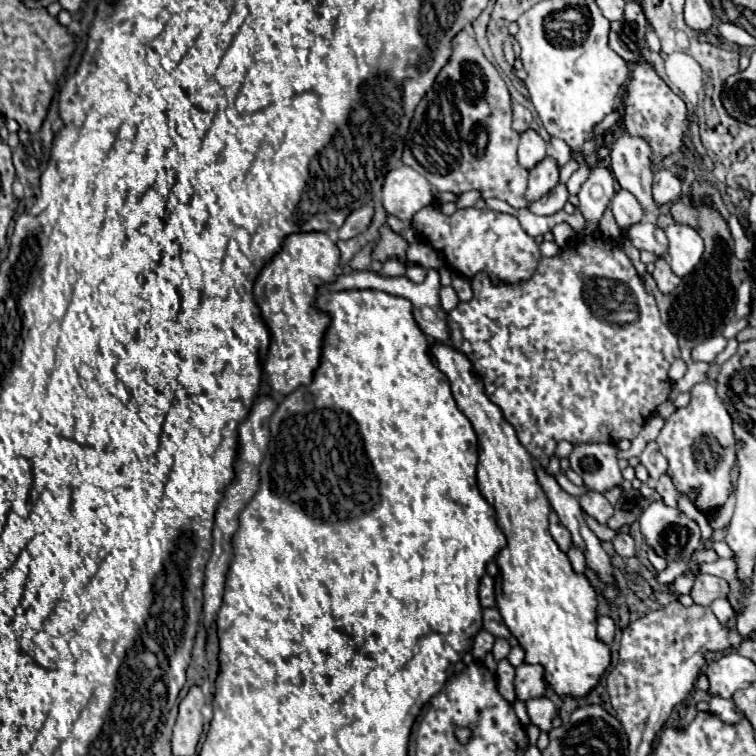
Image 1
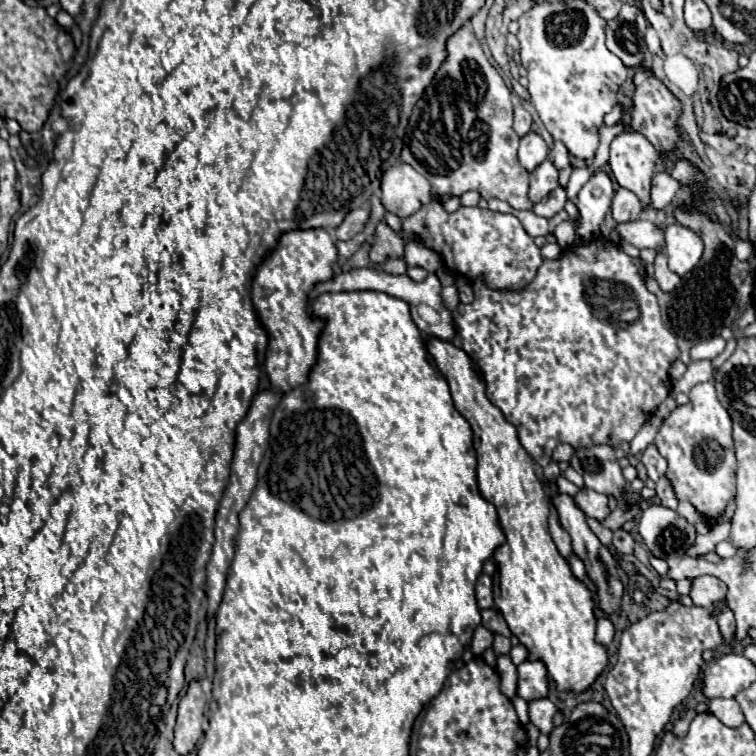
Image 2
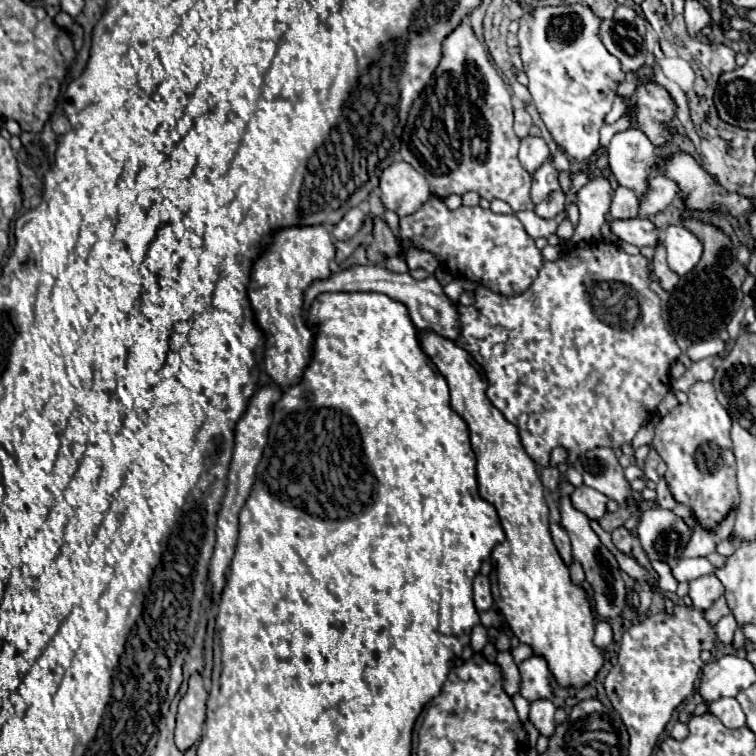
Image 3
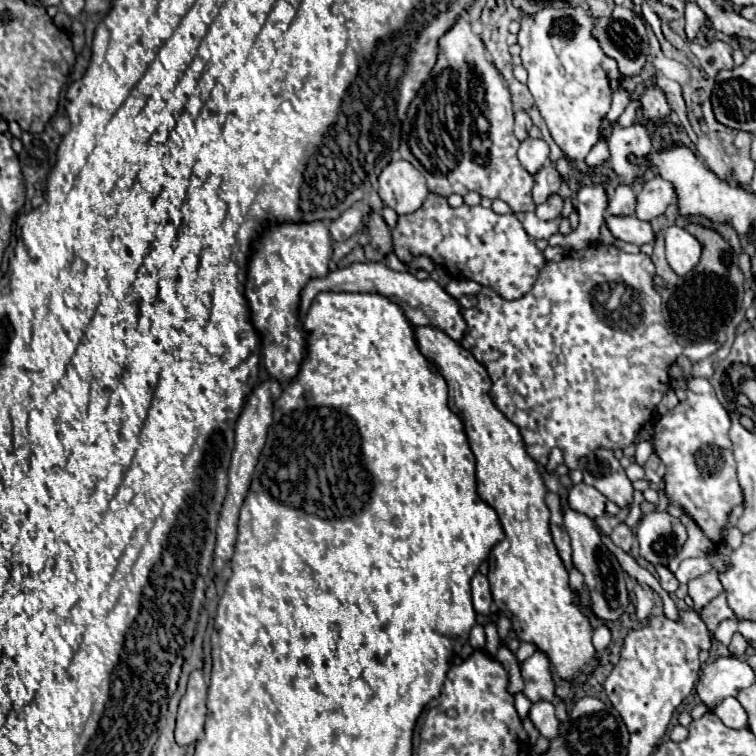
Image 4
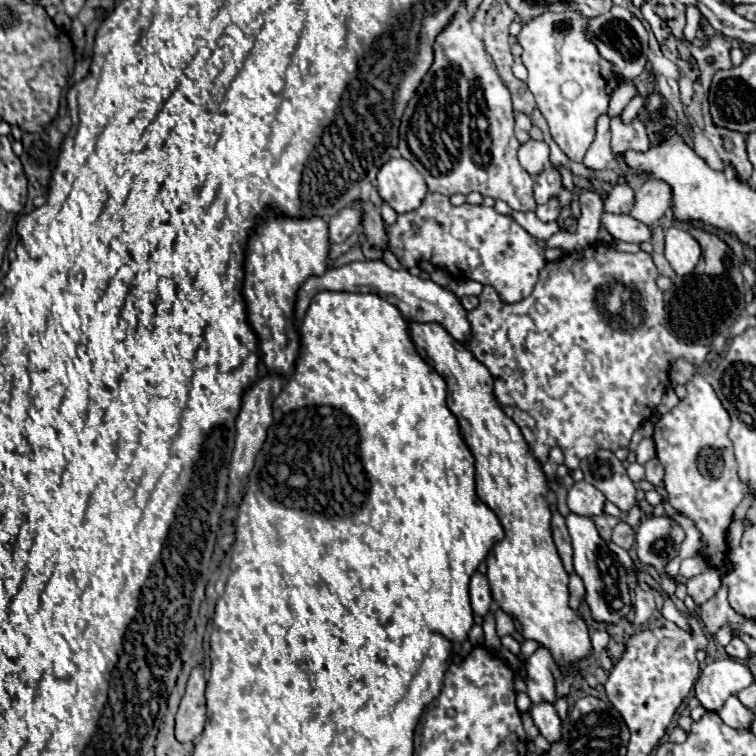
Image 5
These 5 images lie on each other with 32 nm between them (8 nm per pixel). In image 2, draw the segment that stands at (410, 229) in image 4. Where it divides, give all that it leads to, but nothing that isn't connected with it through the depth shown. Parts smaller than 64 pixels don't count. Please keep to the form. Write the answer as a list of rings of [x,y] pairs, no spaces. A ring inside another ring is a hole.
[[[432,200],[402,224],[406,234],[414,234],[422,244],[438,252],[450,272],[468,280],[474,280],[478,274],[482,274],[486,284],[496,290],[524,288],[536,276],[536,270],[542,264],[540,248],[534,244],[534,238],[526,234],[520,220],[512,214],[462,206],[448,214],[438,200]]]

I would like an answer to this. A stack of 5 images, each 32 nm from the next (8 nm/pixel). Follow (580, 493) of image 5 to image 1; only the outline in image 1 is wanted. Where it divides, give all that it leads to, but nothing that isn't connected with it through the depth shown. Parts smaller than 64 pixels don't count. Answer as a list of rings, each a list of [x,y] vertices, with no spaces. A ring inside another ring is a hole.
[[[588,492],[580,496],[580,506],[600,524],[606,524],[614,516],[614,506],[600,492]]]

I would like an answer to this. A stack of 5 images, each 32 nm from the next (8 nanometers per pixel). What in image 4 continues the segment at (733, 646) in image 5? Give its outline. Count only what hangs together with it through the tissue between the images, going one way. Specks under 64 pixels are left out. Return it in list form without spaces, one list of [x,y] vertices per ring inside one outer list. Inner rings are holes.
[[[736,632],[728,648],[730,648],[730,652],[732,652],[734,656],[742,656],[742,654],[748,650],[748,642],[746,642],[746,638],[744,638],[740,632]]]

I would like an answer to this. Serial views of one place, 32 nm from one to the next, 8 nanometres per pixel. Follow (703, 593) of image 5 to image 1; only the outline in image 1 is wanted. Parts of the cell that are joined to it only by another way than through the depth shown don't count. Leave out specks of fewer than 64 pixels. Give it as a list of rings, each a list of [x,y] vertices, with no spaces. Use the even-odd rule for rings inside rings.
[[[698,574],[690,596],[694,604],[710,606],[716,598],[726,598],[728,592],[730,592],[730,586],[726,580],[720,580],[718,576],[710,576],[710,574]]]

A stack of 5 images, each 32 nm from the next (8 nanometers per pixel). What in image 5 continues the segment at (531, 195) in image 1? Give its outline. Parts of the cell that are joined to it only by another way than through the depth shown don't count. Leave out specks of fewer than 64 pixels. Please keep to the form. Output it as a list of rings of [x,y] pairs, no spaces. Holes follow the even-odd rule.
[[[548,164],[548,168],[544,168],[544,170],[536,176],[536,184],[534,184],[536,204],[546,204],[548,198],[558,196],[560,188],[562,188],[560,172],[558,172],[552,164]]]

